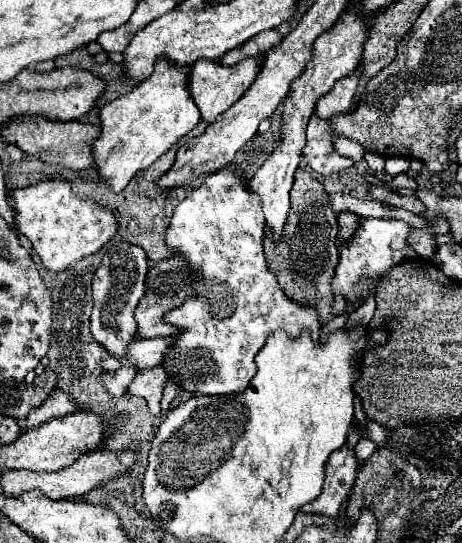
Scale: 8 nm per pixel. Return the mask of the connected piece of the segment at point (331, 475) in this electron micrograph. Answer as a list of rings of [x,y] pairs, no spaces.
[[[343,445],[339,451],[331,453],[329,463],[325,467],[325,485],[321,495],[315,501],[303,505],[301,511],[337,517],[351,493],[357,471],[359,471],[359,461],[351,447]]]

